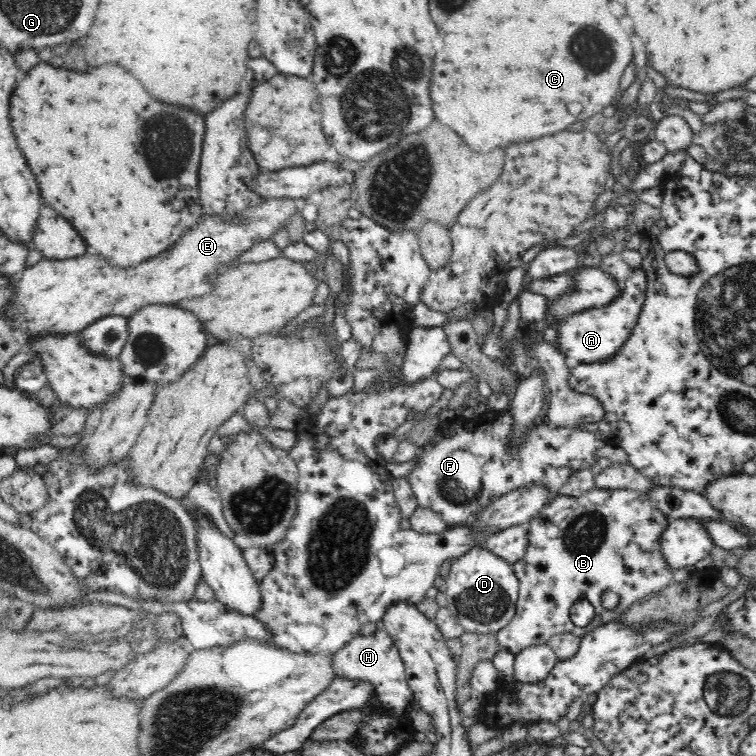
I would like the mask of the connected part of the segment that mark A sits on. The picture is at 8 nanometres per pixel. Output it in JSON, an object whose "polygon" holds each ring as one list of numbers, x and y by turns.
{"polygon":[[634,269,630,277,622,284,619,296,607,306,578,312,562,321,558,327,558,344,556,348,571,363,592,364,612,360,628,336,632,334,646,296,647,284,644,269]]}

